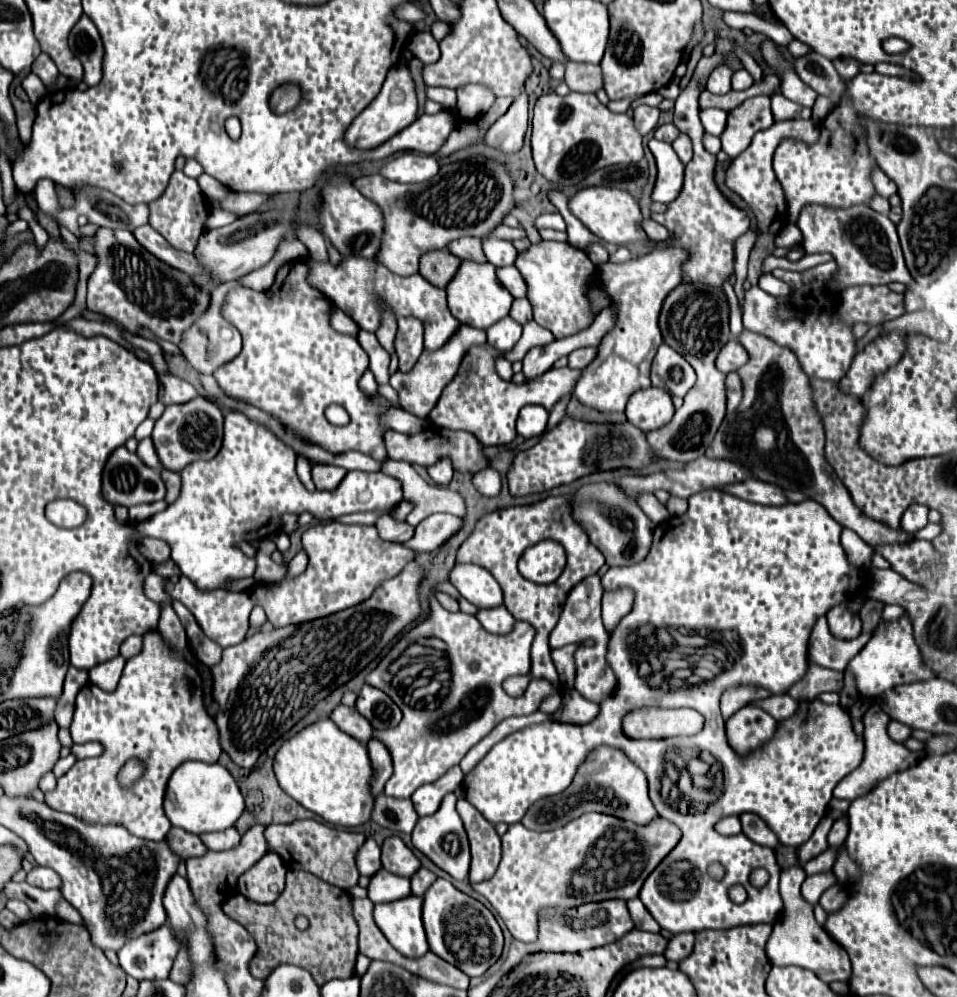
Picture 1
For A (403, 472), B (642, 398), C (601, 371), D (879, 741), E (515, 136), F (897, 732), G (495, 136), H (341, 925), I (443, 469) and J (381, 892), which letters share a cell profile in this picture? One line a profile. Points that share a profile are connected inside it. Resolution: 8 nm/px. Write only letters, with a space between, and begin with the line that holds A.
A
B
C
D
E G
F
H
I
J

